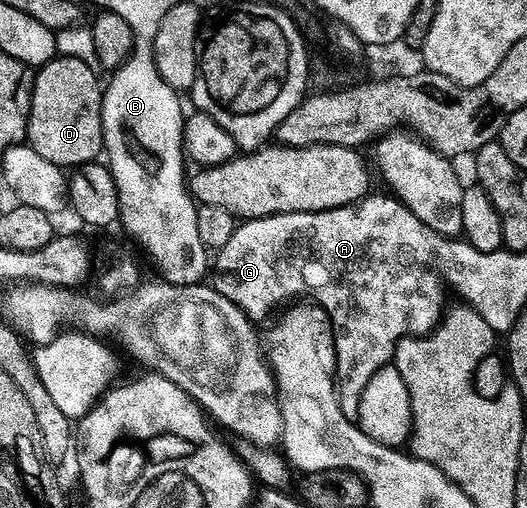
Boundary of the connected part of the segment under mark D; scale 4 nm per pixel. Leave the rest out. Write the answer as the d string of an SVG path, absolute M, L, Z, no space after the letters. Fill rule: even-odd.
M62 56L36 70L35 89L40 94L39 107L34 105L29 112L27 141L51 163L62 167L80 167L92 165L102 156L105 148L101 114L103 85L97 82L97 76L98 70L79 59ZM77 96L81 96L81 105L77 105L73 98Z

